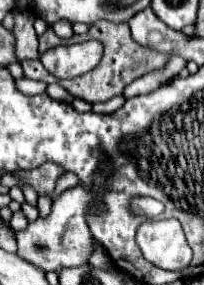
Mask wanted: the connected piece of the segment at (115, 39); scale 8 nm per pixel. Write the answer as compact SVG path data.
M95 22L95 24L89 28L87 34L83 34L83 36L73 36L73 38L69 38L69 40L57 38L57 36L53 34L53 30L49 28L43 36L39 36L39 54L43 54L43 52L47 52L47 50L51 50L51 48L55 48L55 46L59 46L59 44L77 44L77 42L85 42L85 40L97 40L97 42L103 44L103 58L101 58L101 62L95 66L95 70L91 70L91 72L87 72L87 74L81 74L81 76L77 76L77 78L73 78L73 80L57 80L55 76L51 76L49 72L45 72L45 68L43 68L43 64L41 64L39 60L23 60L23 62L21 62L21 68L23 68L25 78L41 80L41 82L45 82L45 84L57 82L57 84L63 86L71 96L83 98L83 100L95 104L95 102L107 102L107 100L111 100L113 96L123 94L123 88L125 88L127 84L131 84L135 78L147 74L147 72L153 72L153 70L163 68L163 66L167 64L167 60L171 58L171 56L167 56L167 54L159 54L159 52L155 52L155 50L151 50L151 48L139 46L139 44L131 38L127 24L105 24L105 22Z

